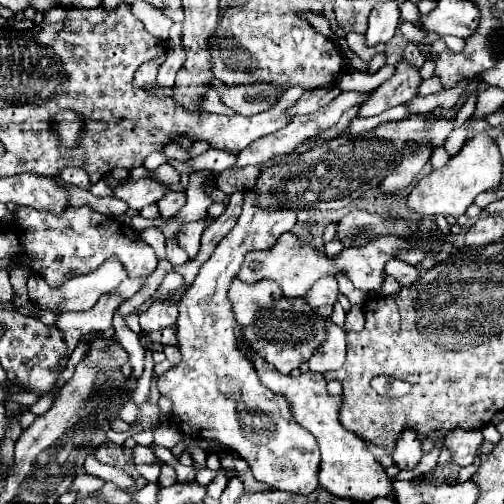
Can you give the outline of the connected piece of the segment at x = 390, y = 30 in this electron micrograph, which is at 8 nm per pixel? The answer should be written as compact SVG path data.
M384 1L382 7L372 9L370 13L368 29L366 29L366 43L368 45L386 43L388 39L394 37L398 25L400 25L400 11L398 11L396 1Z

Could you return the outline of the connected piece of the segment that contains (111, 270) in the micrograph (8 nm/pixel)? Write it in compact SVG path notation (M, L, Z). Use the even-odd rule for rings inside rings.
M116 257L108 259L106 263L102 263L96 271L88 273L88 275L82 275L82 277L72 277L68 279L62 287L58 289L52 289L42 277L30 277L28 279L28 295L30 299L42 307L42 309L50 309L54 313L66 313L66 311L88 311L102 293L108 293L112 291L114 287L118 287L122 281L126 279L126 271L124 267L120 265L120 261Z

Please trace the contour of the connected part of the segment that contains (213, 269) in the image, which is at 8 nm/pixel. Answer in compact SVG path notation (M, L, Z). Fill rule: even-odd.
M252 191L244 193L244 205L238 223L234 229L218 243L212 257L200 267L200 273L196 275L196 281L190 285L190 289L182 295L178 303L178 341L182 351L182 361L160 375L158 379L158 391L162 397L168 397L172 401L170 417L178 423L184 435L198 439L214 439L222 443L228 449L234 449L238 455L245 459L254 471L256 481L268 483L274 489L308 495L318 489L318 463L320 463L320 451L316 445L316 439L304 431L300 425L294 423L288 403L284 397L274 395L272 391L264 389L260 385L260 379L252 367L252 363L244 357L240 351L240 325L234 321L232 305L226 297L230 279L240 271L242 259L252 249L268 249L276 243L276 239L290 231L296 223L296 211L282 211L282 209L260 209L256 207L256 195Z

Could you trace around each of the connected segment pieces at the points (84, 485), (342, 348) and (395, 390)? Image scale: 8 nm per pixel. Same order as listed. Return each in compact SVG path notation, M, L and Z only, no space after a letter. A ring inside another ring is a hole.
M78 469L78 471L76 471L76 479L74 479L74 483L72 483L72 487L78 491L76 501L86 499L90 493L94 493L96 489L100 489L102 483L104 483L102 479L98 479L98 477L94 477L94 475L88 475L84 469Z
M326 319L324 323L324 333L326 333L326 341L322 341L316 351L312 353L308 367L310 371L332 371L332 369L340 369L344 365L344 357L346 357L346 345L344 345L344 329L338 327L336 323L332 323L330 319Z
M374 377L372 379L372 387L380 393L380 395L390 395L392 399L402 397L410 391L410 383L400 381L400 379L392 379L392 377Z

